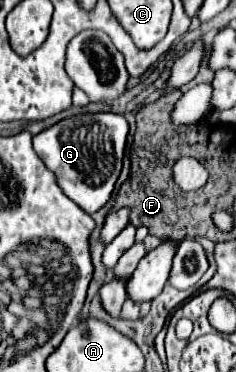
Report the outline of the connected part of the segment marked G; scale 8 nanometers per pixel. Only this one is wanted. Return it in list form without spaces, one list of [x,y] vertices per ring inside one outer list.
[[[82,112],[72,118],[60,120],[58,124],[42,130],[34,136],[34,150],[54,172],[62,192],[76,202],[84,212],[92,214],[100,210],[118,180],[122,168],[122,156],[128,136],[128,122],[116,112]]]

